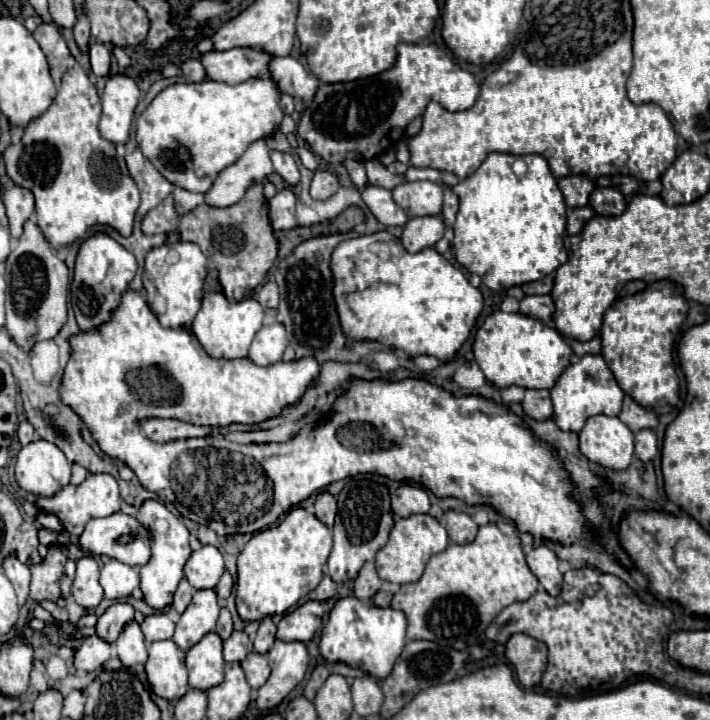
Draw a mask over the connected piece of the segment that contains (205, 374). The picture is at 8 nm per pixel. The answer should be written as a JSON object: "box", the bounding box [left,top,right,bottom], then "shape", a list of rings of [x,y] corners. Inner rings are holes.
{"box":[60,289,318,493],"shape":[[[128,289],[112,317],[94,331],[80,331],[70,337],[70,359],[60,383],[62,401],[78,413],[90,429],[98,447],[122,463],[126,463],[148,491],[160,493],[170,487],[170,467],[182,453],[182,441],[159,444],[140,434],[138,421],[148,417],[174,417],[194,425],[226,427],[230,423],[260,423],[282,411],[284,405],[296,403],[312,379],[318,375],[316,359],[280,361],[258,367],[250,359],[214,359],[210,357],[194,333],[186,327],[164,329],[150,311],[140,293]],[[146,363],[162,363],[178,383],[182,383],[182,403],[152,405],[138,403],[126,387],[126,371],[146,367]]]}

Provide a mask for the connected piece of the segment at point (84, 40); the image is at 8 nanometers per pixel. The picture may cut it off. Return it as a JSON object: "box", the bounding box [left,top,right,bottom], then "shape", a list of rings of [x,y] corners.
{"box":[74,9,90,49],"shape":[[[80,9],[80,15],[78,15],[78,21],[74,25],[74,39],[78,43],[80,49],[88,49],[88,39],[90,39],[90,21],[84,13],[84,9]]]}

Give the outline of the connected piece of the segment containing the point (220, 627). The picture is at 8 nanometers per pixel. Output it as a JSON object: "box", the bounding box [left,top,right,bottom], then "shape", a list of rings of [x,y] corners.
{"box":[214,607,232,639],"shape":[[[222,607],[220,611],[220,619],[218,619],[218,625],[214,629],[222,639],[228,639],[230,633],[232,633],[232,617],[230,617],[230,611],[226,607]]]}

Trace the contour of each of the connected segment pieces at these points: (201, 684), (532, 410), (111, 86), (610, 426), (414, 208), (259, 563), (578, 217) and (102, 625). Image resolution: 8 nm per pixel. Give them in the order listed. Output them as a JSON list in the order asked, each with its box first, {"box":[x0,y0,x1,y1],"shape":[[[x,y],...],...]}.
[{"box":[186,631,224,691],"shape":[[[210,631],[186,653],[186,669],[190,677],[190,687],[202,691],[222,683],[224,659],[222,659],[222,639]]]},{"box":[522,389,552,421],"shape":[[[528,389],[526,397],[522,401],[524,413],[536,421],[544,421],[552,417],[552,401],[550,401],[550,391],[538,391],[538,389]]]},{"box":[100,73,138,143],"shape":[[[124,73],[110,75],[102,95],[100,133],[112,143],[126,143],[130,137],[134,109],[138,105],[138,85]]]},{"box":[580,415,634,469],"shape":[[[594,415],[588,417],[586,425],[582,427],[580,435],[580,451],[594,463],[600,463],[606,469],[626,469],[634,455],[634,433],[618,419],[608,415]]]},{"box":[392,181,442,217],"shape":[[[406,181],[392,189],[392,199],[408,217],[440,215],[442,213],[442,187],[432,181]]]},{"box":[236,507,332,621],"shape":[[[294,507],[280,525],[254,533],[238,555],[236,607],[244,621],[260,621],[266,615],[286,613],[320,583],[332,549],[332,529],[314,513]]]},{"box":[568,207,594,235],"shape":[[[576,207],[568,213],[568,235],[578,235],[584,225],[594,217],[592,207]]]},{"box":[96,603,134,643],"shape":[[[114,603],[110,605],[96,623],[96,635],[112,643],[118,639],[122,627],[134,619],[134,607],[130,603]]]}]

